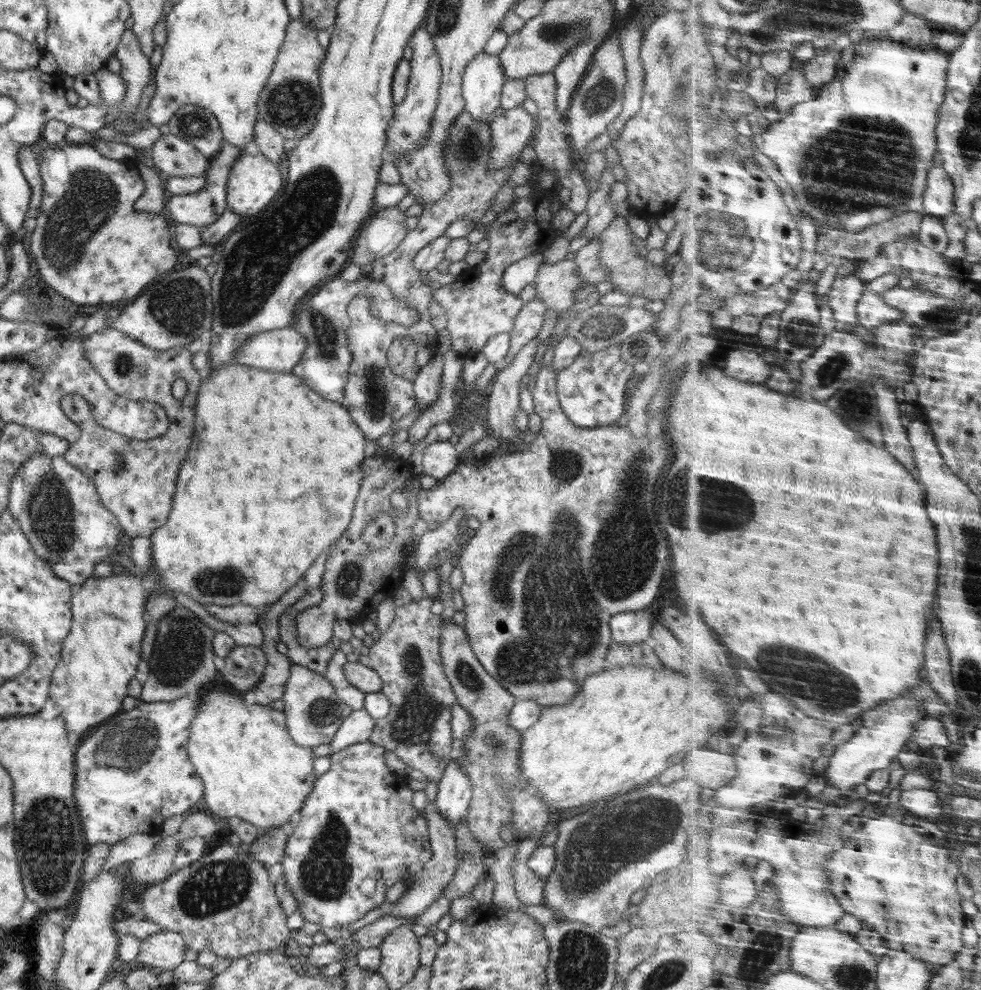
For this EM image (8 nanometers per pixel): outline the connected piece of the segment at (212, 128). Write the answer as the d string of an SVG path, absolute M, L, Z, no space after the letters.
M193 104L181 106L169 120L168 128L170 134L182 138L210 159L225 140L214 114Z

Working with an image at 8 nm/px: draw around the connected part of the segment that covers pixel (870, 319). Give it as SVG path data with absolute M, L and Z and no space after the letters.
M870 290L864 294L864 298L858 306L858 312L860 312L860 324L866 328L876 328L886 322L891 323L894 320L899 321L906 318L902 309L886 304L880 294L870 292Z

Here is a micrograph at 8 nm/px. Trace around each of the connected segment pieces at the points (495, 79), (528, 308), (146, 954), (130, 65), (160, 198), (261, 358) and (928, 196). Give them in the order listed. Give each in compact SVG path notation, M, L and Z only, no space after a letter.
M481 52L468 63L461 84L462 96L465 102L464 111L478 122L489 122L494 116L494 110L500 107L503 84L507 81L498 54Z
M534 296L532 301L522 306L520 313L516 315L513 329L509 332L510 346L507 355L498 364L498 370L510 366L516 354L526 346L540 332L545 321L546 305Z
M158 931L141 942L135 962L138 967L149 966L159 972L174 970L185 960L186 950L185 940L180 934Z
M128 29L121 36L114 56L122 65L122 70L119 73L122 75L126 87L121 105L127 112L131 112L140 102L142 90L154 75L151 60L142 52L133 31Z
M136 157L132 159L132 162L146 186L144 194L138 198L136 208L149 214L166 214L164 204L168 193L164 188L164 177L154 168L146 167L142 160Z
M292 327L259 332L235 352L232 360L260 370L292 373L306 350L306 341L303 334Z
M944 167L930 172L929 190L925 194L925 208L930 216L944 217L955 212L956 188Z

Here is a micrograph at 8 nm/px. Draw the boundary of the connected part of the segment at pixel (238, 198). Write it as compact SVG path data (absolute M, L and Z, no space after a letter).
M245 152L238 157L234 167L230 170L227 182L227 209L240 216L254 216L254 214L261 212L278 194L278 190L283 188L282 176L279 168L274 163L267 160L260 152L253 155L247 155Z

